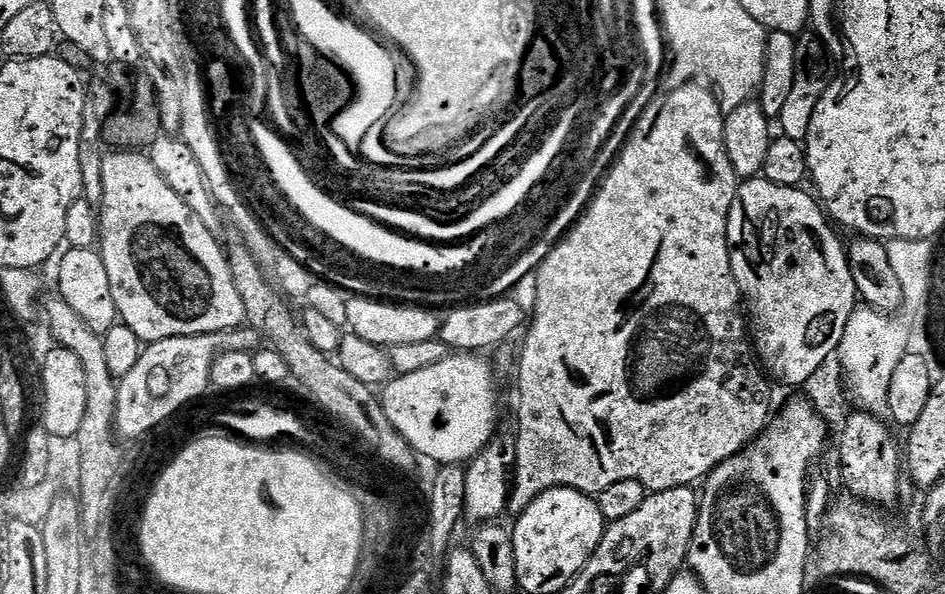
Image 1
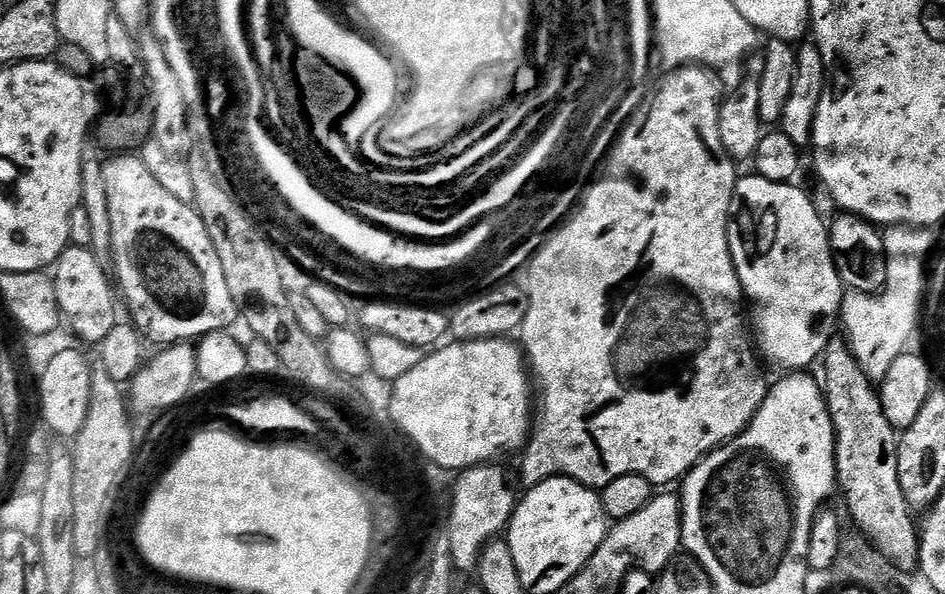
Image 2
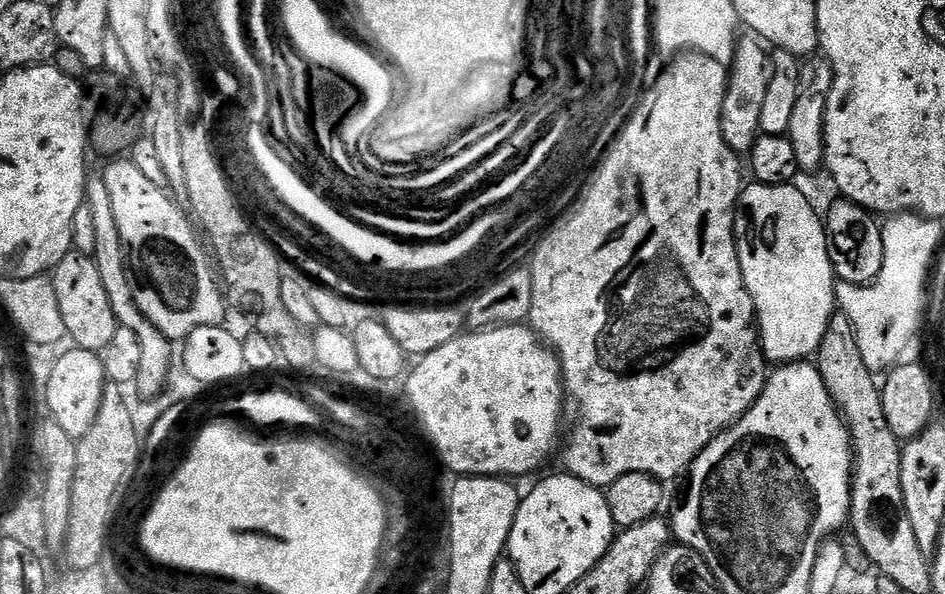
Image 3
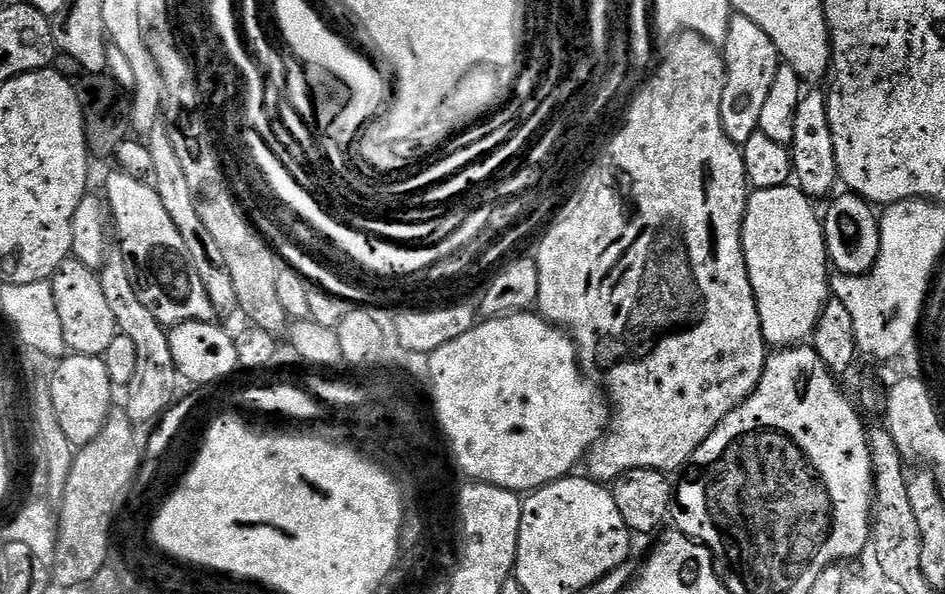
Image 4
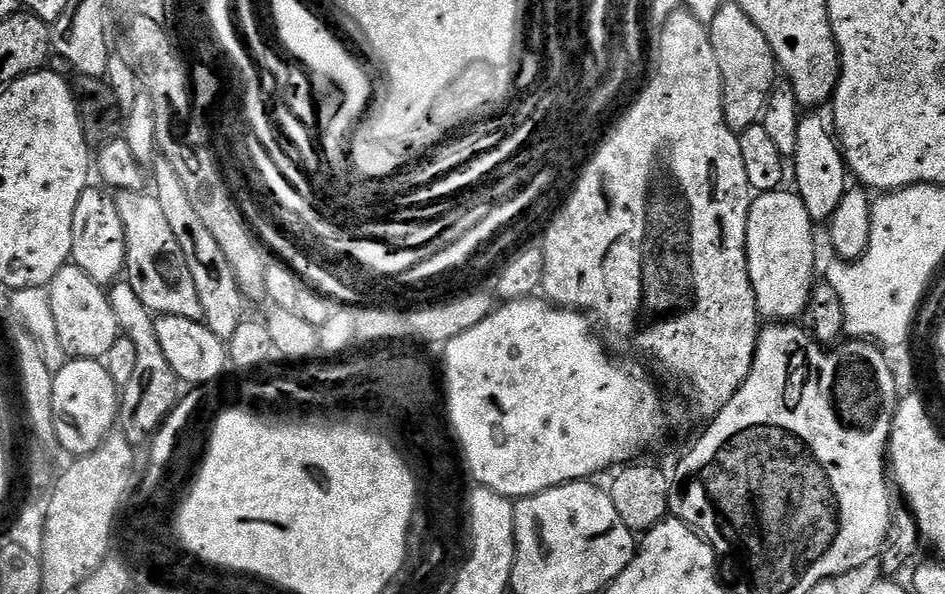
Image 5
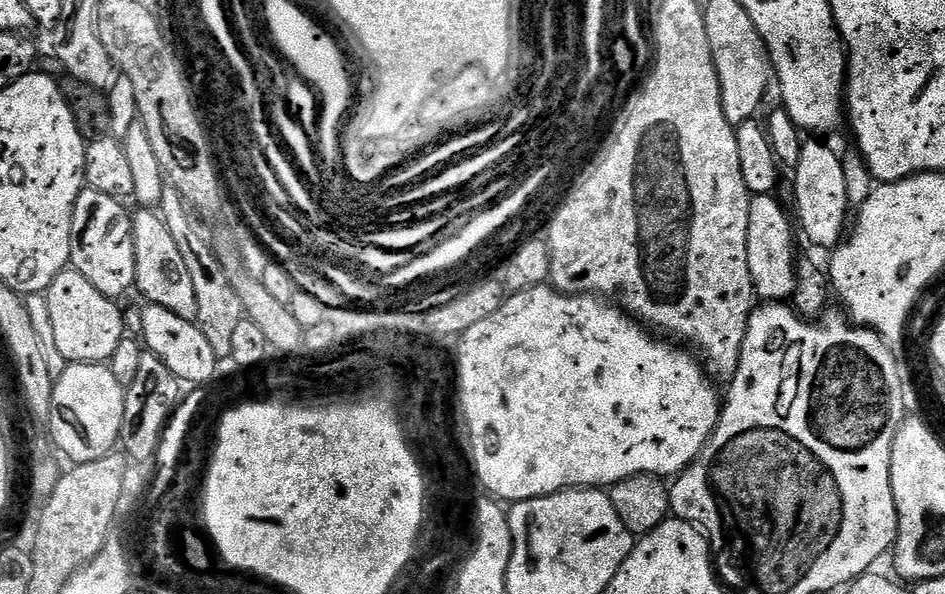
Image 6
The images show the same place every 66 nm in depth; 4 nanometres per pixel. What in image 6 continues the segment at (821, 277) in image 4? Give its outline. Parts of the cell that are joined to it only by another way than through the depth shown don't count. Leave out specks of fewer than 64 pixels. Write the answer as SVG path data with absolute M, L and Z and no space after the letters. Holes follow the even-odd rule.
M753 195L750 206L750 230L748 231L748 261L750 278L756 295L764 302L784 302L796 289L796 236L794 220L775 195Z

